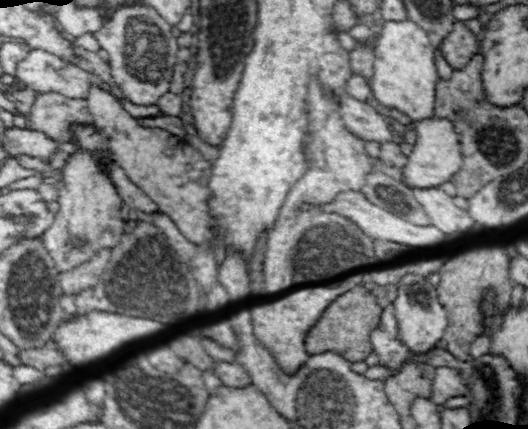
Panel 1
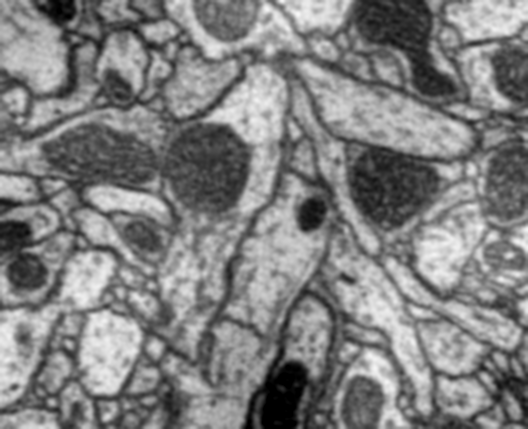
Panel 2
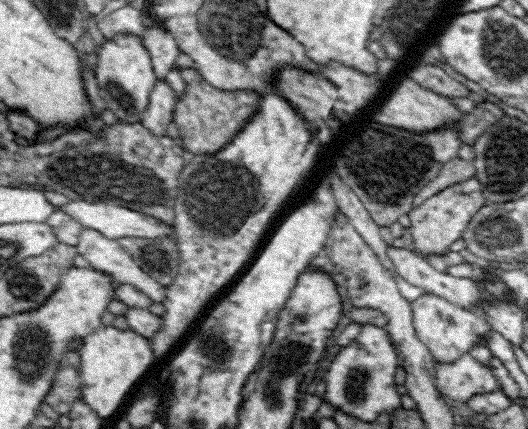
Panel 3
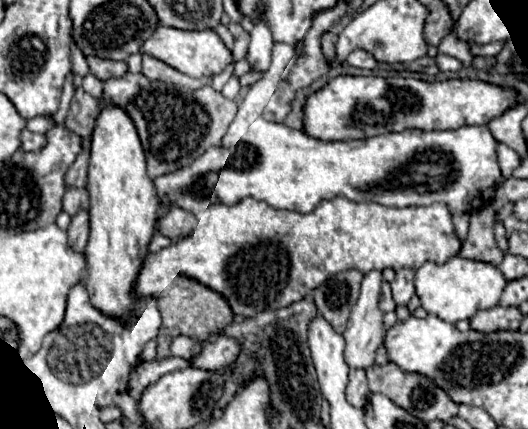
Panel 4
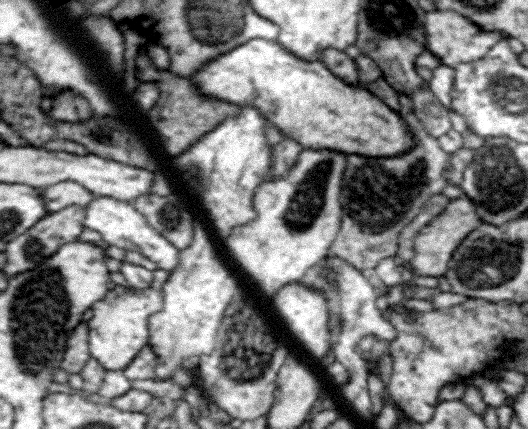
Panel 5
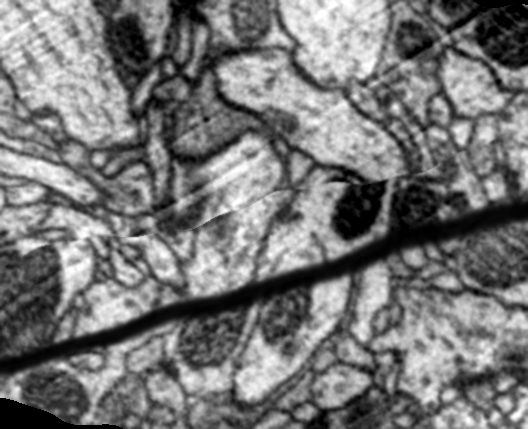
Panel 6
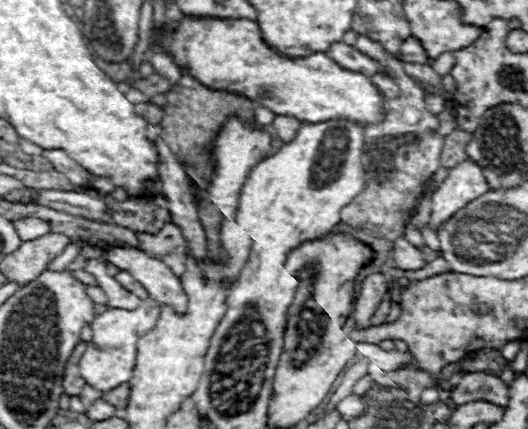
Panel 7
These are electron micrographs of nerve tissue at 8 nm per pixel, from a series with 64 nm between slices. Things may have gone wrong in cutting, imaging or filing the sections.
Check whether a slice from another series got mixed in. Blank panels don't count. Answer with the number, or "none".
none

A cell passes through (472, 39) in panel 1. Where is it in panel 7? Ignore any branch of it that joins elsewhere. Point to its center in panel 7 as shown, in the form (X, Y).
(74, 383)

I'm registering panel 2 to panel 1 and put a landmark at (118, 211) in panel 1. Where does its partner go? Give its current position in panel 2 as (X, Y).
(411, 252)

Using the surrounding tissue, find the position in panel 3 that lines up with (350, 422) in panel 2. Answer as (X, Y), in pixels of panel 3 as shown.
(344, 401)

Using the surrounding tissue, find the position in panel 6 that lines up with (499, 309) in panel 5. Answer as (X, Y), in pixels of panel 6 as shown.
(509, 312)

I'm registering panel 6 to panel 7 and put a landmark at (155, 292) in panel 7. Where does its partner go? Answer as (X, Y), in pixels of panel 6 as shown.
(156, 273)

